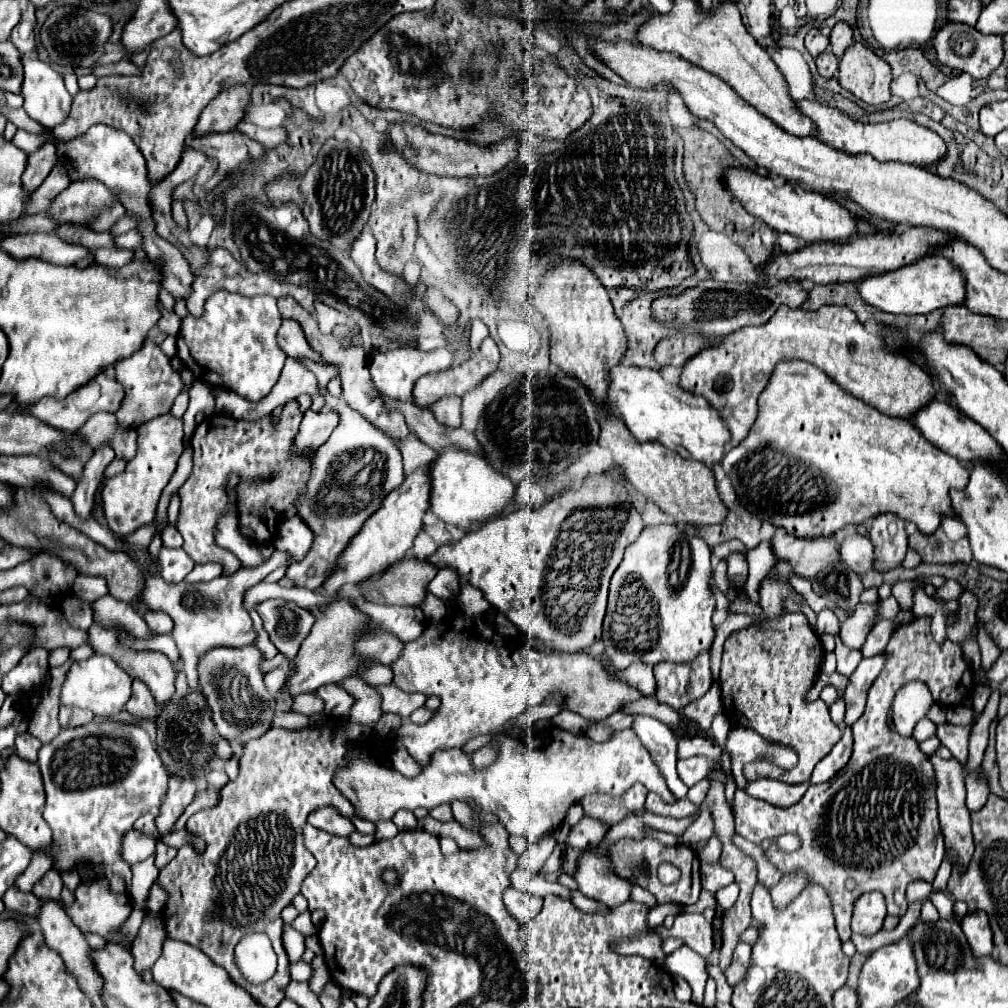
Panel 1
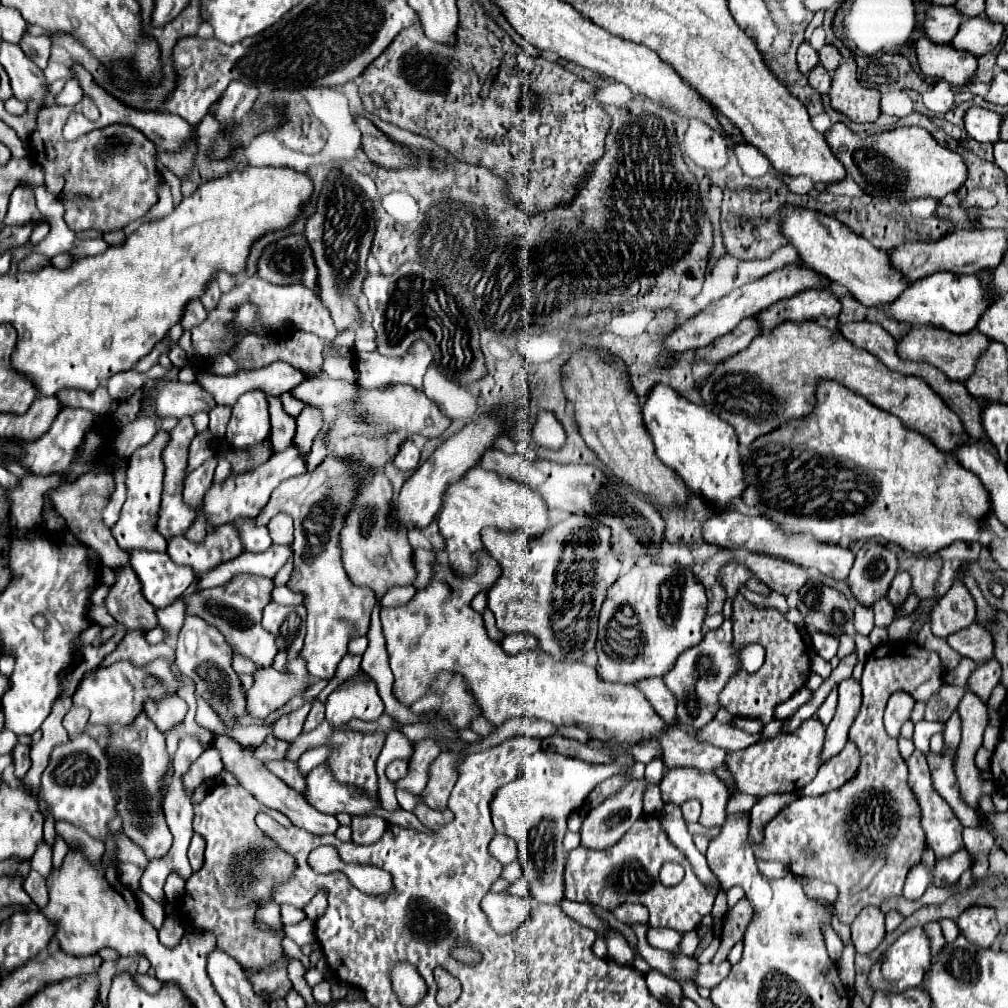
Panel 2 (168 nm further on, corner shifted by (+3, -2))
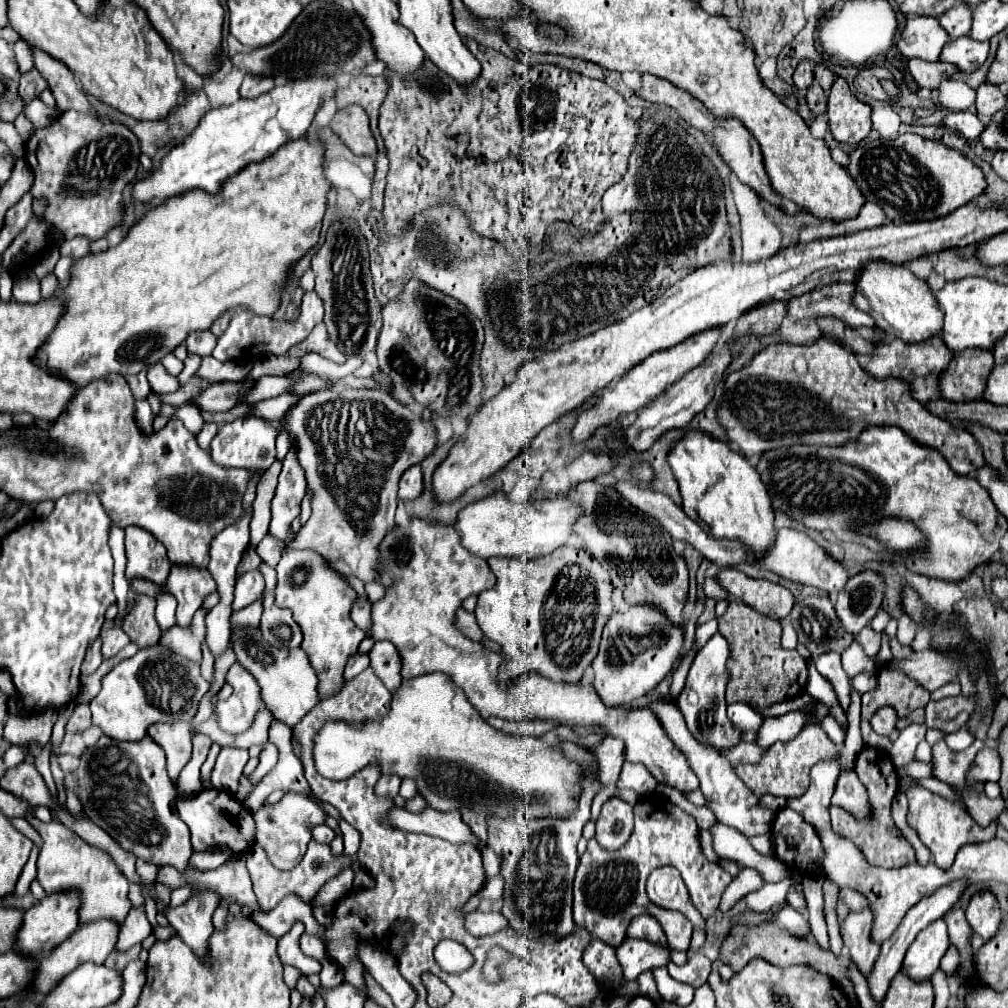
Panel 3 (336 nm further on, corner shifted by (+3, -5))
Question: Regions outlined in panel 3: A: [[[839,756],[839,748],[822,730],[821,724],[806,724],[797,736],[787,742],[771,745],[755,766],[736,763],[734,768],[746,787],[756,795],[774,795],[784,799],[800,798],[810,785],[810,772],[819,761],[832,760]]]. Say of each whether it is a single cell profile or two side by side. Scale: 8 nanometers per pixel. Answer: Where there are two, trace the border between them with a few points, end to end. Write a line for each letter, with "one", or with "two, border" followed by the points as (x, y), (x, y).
A: one

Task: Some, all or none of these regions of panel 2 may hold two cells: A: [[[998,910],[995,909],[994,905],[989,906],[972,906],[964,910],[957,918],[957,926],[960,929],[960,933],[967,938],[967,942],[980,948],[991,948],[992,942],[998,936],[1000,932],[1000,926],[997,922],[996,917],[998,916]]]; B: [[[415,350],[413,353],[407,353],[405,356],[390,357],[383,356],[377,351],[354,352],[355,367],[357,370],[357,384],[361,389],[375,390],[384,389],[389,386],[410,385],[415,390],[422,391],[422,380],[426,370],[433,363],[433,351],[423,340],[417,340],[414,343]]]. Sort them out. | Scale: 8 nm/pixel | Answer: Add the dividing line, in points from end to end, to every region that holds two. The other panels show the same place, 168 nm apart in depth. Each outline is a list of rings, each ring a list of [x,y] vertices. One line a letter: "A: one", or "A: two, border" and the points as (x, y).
A: one
B: one

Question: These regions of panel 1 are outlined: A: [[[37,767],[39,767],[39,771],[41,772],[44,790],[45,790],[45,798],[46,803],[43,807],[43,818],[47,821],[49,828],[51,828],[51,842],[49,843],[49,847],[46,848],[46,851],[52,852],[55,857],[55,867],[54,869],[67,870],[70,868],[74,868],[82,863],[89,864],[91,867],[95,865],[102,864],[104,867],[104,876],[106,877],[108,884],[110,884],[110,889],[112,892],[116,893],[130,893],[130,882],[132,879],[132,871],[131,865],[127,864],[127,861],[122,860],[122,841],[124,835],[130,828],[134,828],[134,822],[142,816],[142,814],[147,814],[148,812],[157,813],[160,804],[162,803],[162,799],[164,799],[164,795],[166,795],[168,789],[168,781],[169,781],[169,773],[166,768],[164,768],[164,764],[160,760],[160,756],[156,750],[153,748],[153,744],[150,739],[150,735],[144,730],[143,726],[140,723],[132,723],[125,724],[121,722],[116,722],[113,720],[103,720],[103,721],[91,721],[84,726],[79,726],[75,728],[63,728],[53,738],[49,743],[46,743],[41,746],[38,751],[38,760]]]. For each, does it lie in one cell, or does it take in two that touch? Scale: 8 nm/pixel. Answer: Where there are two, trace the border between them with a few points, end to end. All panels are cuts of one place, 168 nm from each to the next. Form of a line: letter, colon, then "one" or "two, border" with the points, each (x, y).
A: one

